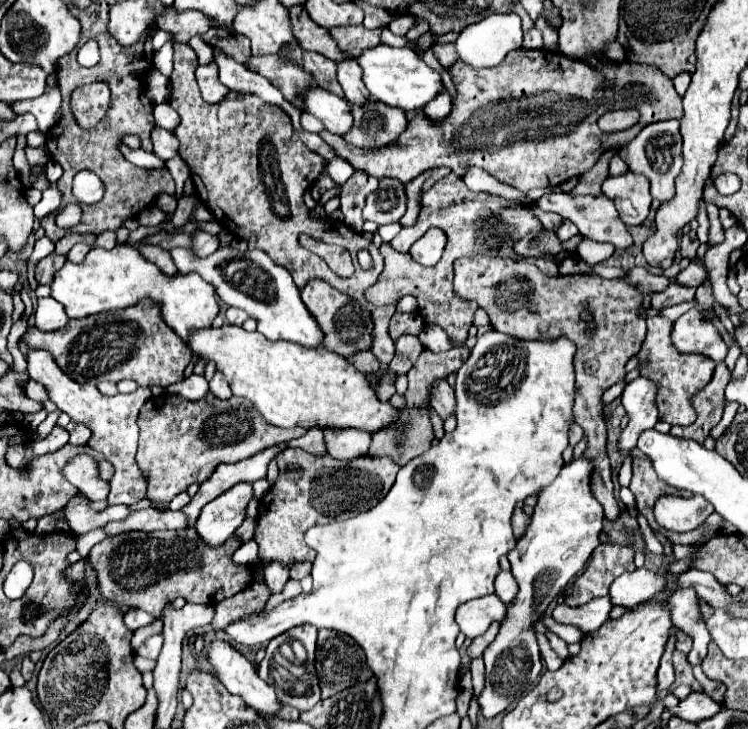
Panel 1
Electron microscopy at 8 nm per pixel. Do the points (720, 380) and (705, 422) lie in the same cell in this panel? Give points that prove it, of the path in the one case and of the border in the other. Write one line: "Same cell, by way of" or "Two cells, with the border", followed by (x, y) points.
Same cell, by way of (714, 417)

